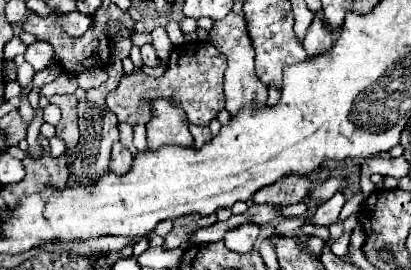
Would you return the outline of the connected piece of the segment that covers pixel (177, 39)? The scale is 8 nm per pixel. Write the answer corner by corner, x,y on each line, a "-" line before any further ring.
170,21
166,26
166,30
168,32
172,44
175,47
182,46
182,44
185,44
186,41
184,38
184,34
182,34
182,31
180,30
177,21

